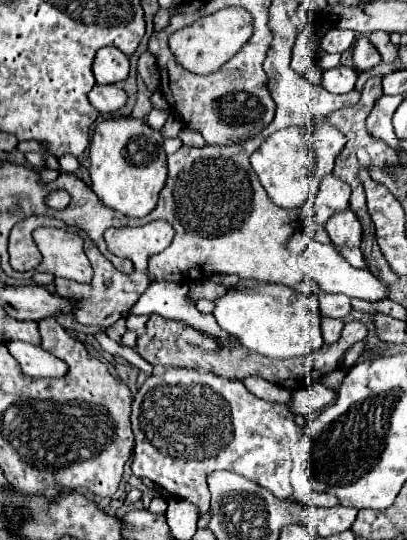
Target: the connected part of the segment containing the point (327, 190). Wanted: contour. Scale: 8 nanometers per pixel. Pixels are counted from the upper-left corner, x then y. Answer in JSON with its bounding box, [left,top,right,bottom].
[315,175,349,227]

